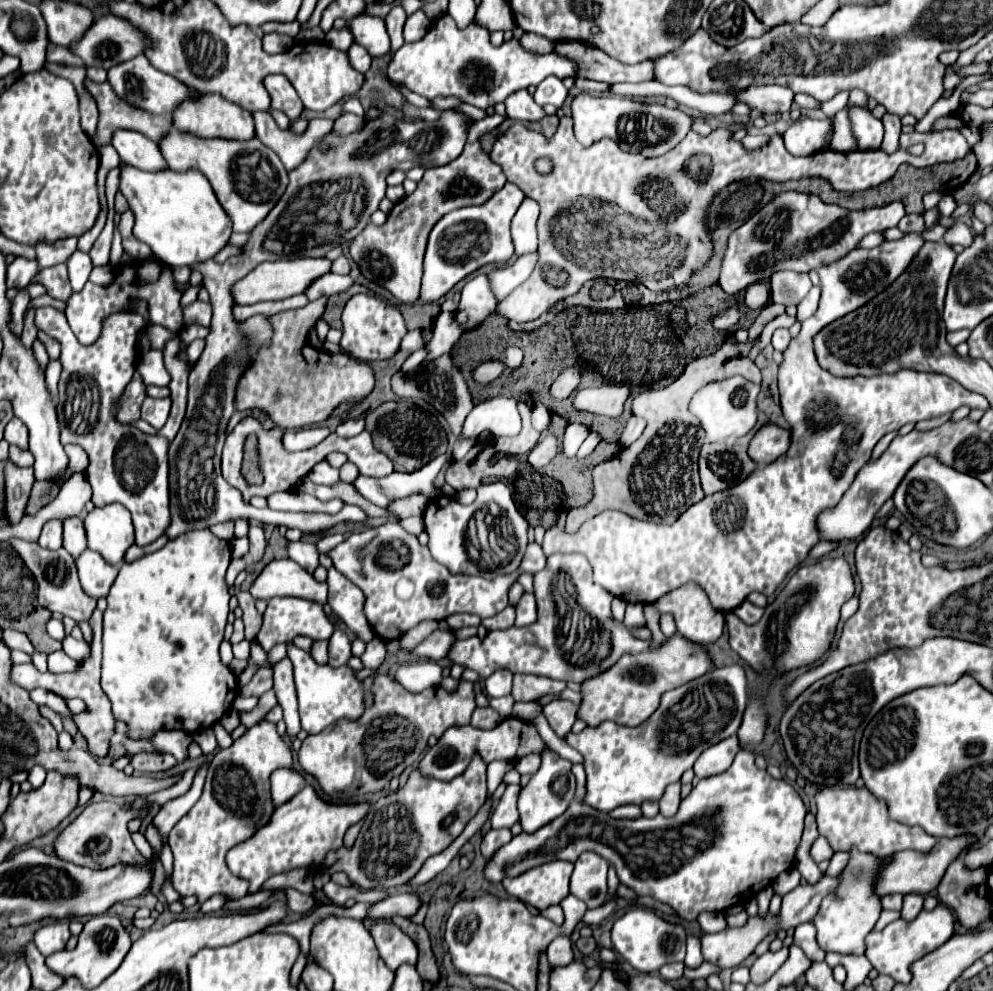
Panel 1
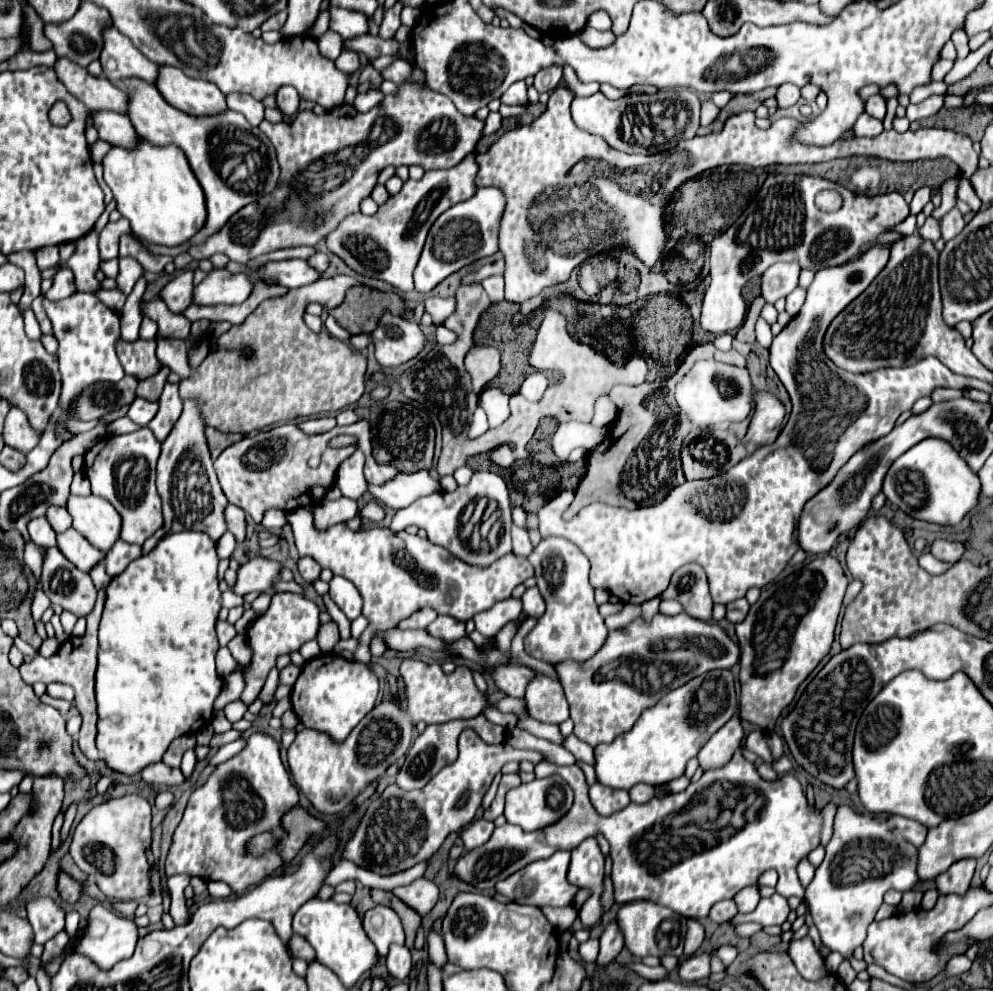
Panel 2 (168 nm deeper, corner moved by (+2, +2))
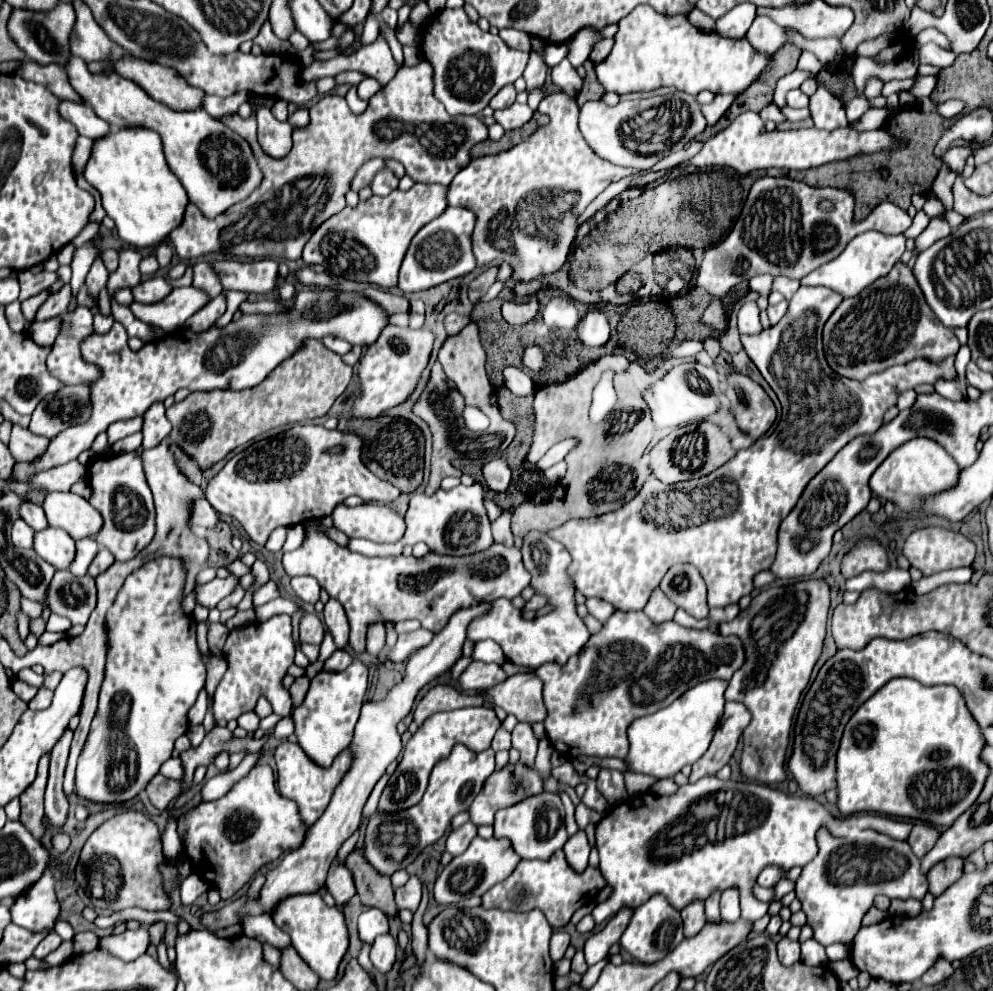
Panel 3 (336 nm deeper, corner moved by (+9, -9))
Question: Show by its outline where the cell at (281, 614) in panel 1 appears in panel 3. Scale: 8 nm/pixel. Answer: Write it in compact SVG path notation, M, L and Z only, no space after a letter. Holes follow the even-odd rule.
M281 614L271 620L243 626L239 632L229 632L223 644L223 656L227 660L227 672L217 684L213 694L213 718L221 720L237 720L243 712L251 712L261 696L265 696L273 712L279 716L289 716L291 712L291 696L283 686L283 676L295 658L295 646L291 638L291 618Z

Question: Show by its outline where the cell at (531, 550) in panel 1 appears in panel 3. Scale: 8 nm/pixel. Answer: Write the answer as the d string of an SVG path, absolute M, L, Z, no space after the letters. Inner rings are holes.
M505 510L505 512L501 512L501 516L497 520L491 522L493 540L501 542L505 546L513 546L513 534L511 534L511 528L509 528L509 520L511 520L511 514Z

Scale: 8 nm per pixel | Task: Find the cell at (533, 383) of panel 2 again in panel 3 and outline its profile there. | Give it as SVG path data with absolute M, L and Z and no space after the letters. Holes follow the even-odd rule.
M505 366L503 368L503 380L505 380L505 386L515 394L515 396L527 396L535 390L533 386L533 380L519 368L515 366Z

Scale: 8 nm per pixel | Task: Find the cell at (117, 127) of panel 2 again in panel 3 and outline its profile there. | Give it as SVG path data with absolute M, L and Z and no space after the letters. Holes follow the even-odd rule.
M63 100L63 102L59 102L59 112L61 112L61 116L65 116L65 120L69 120L77 128L77 132L81 136L87 136L91 140L101 138L101 136L109 134L109 130L111 130L111 126L89 108L89 104Z

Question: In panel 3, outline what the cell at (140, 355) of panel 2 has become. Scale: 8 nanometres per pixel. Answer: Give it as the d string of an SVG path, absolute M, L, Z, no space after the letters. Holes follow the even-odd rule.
M335 288L301 290L295 294L291 306L287 306L279 314L243 314L243 316L231 320L223 328L211 326L209 330L199 332L199 334L193 334L189 328L181 328L179 332L165 334L161 340L153 340L153 342L145 344L139 352L133 352L127 346L127 330L123 324L115 322L107 334L103 334L103 336L93 334L93 336L89 336L89 340L81 342L81 356L85 356L85 360L89 360L91 364L97 364L97 368L101 368L101 376L93 384L87 384L89 396L93 402L93 414L89 416L89 420L85 424L67 428L61 434L57 434L51 440L47 452L35 464L17 464L15 476L19 480L27 480L31 474L35 474L39 470L49 470L49 468L67 464L71 460L77 460L79 452L91 448L91 442L95 440L95 436L99 432L105 432L109 428L109 424L113 424L117 420L125 420L125 418L143 416L145 410L153 402L163 402L167 396L173 396L179 388L187 388L189 392L209 392L215 388L221 388L221 390L253 388L259 382L263 382L267 378L267 374L273 368L277 368L277 364L281 364L283 360L293 356L297 350L301 350L301 346L307 340L311 340L311 338L319 340L319 332L329 332L329 336L343 338L343 340L351 342L353 346L371 346L387 324L389 324L389 314L381 306L377 306L371 298L365 298L361 292L343 292L343 290L335 290Z

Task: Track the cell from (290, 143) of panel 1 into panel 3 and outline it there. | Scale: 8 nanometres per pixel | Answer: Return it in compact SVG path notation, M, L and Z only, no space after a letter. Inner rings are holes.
M237 92L237 96L229 96L229 98L221 98L221 96L205 96L205 100L201 100L201 106L205 112L209 112L215 118L221 118L223 114L233 114L237 112L237 108L247 102L249 94L247 92Z

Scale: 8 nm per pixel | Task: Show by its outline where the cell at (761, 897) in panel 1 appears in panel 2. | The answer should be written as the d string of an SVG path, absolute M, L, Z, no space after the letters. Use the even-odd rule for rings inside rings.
M724 945L717 949L715 954L727 968L737 958L737 949L731 945Z

